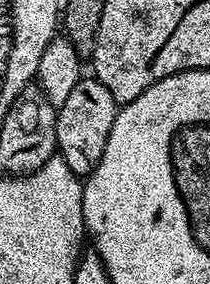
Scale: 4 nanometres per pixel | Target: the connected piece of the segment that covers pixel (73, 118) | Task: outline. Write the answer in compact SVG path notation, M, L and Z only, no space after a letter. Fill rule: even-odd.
M82 76L79 84L75 84L75 88L67 95L67 100L56 107L57 150L59 157L67 160L71 172L88 176L97 167L118 109L119 103L111 96L111 92L107 92L107 88L103 88L96 76Z

